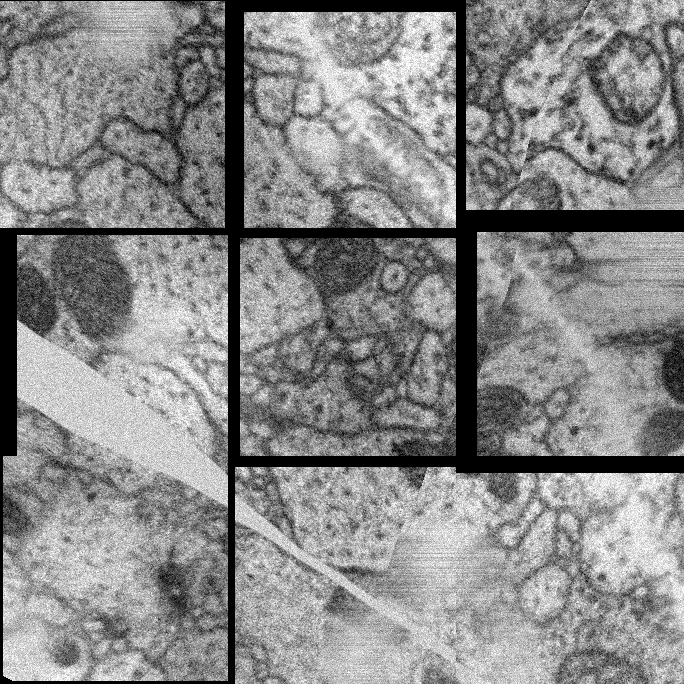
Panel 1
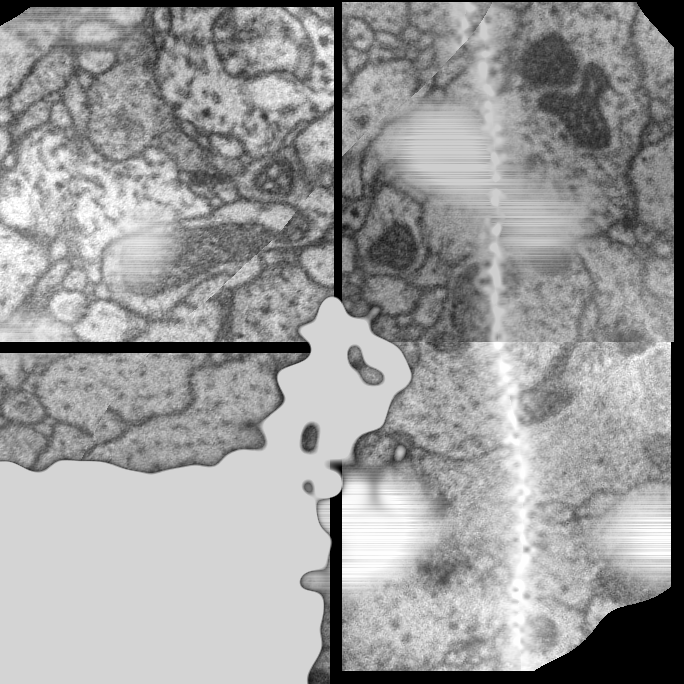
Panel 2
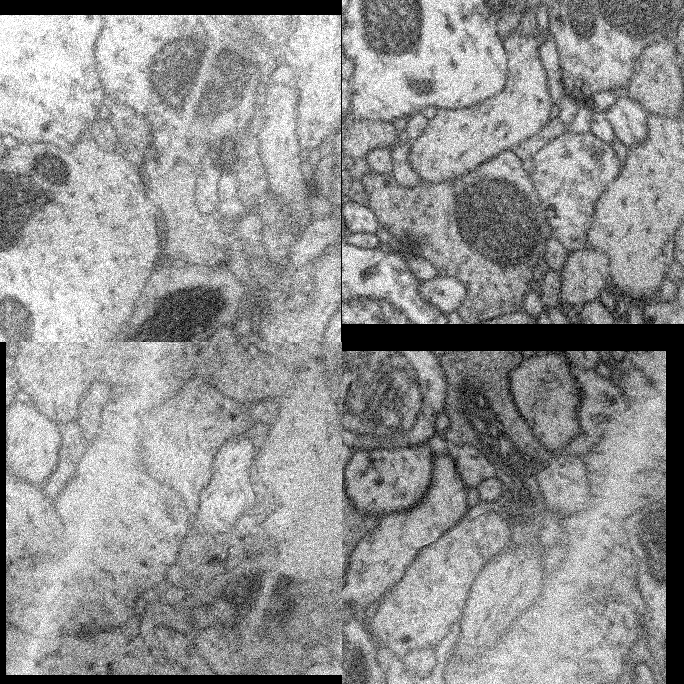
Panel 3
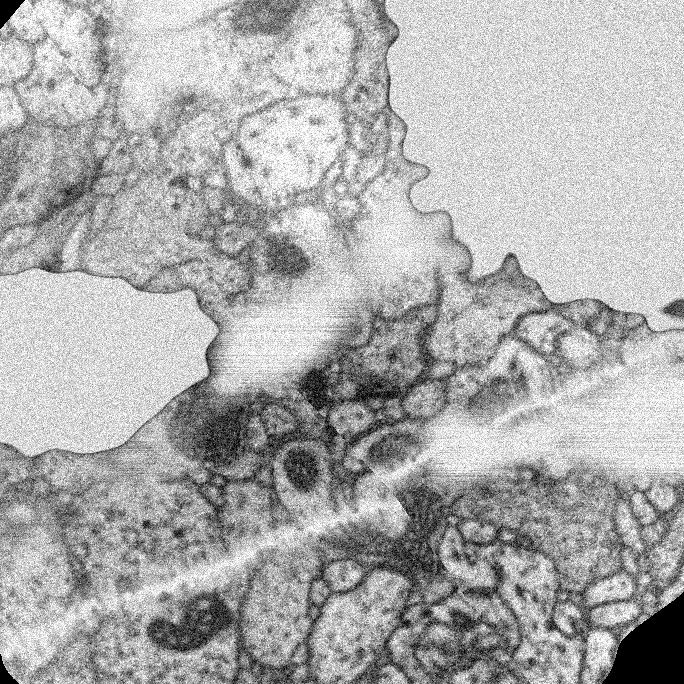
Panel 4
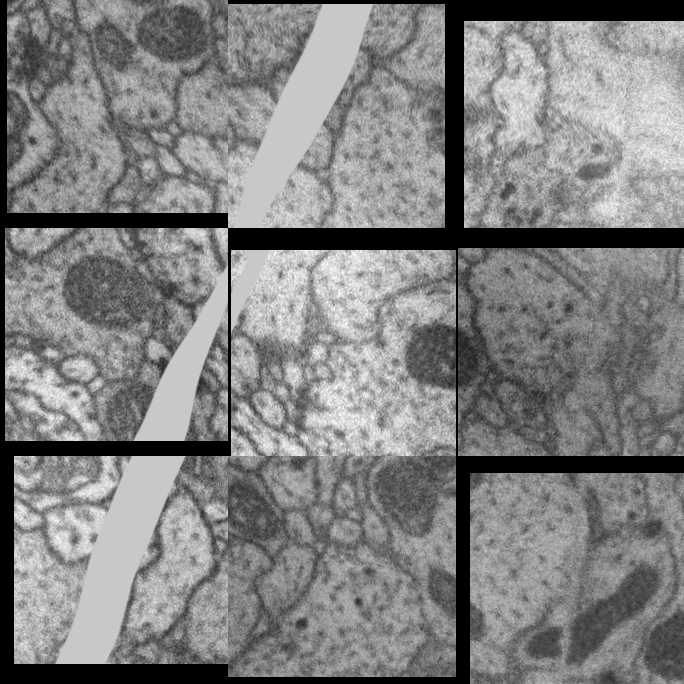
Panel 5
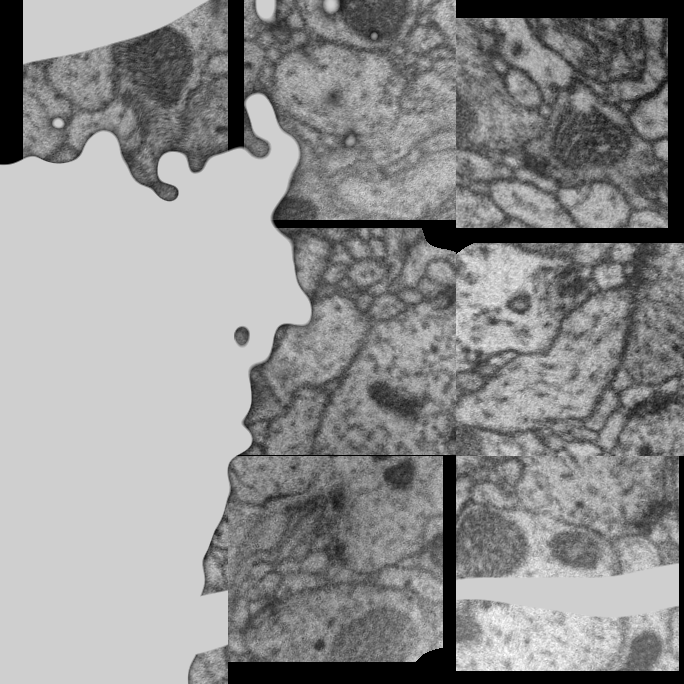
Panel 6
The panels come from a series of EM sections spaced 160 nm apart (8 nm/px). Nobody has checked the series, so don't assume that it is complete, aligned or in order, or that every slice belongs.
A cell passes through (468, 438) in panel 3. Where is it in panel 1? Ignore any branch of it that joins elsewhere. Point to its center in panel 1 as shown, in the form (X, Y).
(495, 178)

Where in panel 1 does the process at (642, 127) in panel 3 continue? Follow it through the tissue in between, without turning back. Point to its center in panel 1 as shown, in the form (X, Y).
(316, 147)

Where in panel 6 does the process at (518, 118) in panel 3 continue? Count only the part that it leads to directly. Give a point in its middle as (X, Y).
(564, 382)

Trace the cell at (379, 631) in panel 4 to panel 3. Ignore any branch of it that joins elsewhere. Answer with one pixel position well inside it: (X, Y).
(400, 543)

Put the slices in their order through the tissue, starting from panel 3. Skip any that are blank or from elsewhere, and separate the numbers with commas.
3, 5, 6, 4, 2, 1

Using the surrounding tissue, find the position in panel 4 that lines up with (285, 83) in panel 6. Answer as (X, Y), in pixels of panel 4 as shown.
(318, 143)

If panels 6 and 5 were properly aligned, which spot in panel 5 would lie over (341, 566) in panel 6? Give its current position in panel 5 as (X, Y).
(663, 534)

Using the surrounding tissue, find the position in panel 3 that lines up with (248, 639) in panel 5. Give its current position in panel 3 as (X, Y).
(464, 600)

